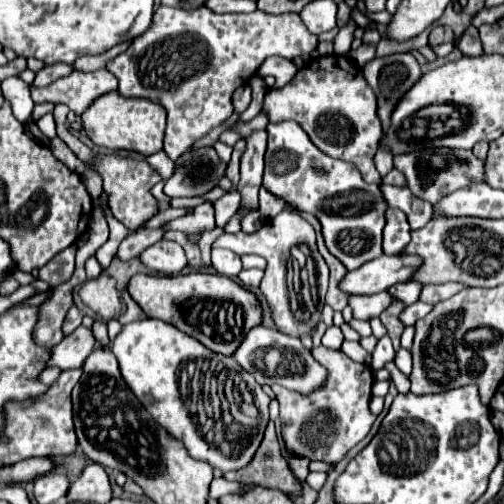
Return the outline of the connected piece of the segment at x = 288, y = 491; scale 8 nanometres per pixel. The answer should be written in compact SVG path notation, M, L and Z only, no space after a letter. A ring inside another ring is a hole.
M273 421L267 423L267 431L263 437L261 447L257 449L253 461L239 469L239 471L229 471L223 475L227 481L237 481L237 483L259 483L263 487L279 489L289 497L299 497L303 493L301 481L293 477L289 471L285 457L279 447L279 439L275 433Z

